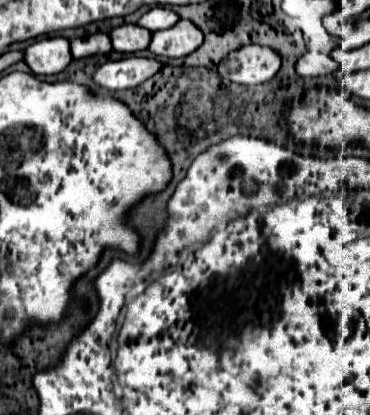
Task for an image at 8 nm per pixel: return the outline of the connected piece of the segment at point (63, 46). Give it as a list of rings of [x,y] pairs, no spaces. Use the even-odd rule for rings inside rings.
[[[62,36],[38,40],[24,50],[24,62],[38,76],[58,74],[70,64],[70,60],[70,42]]]

